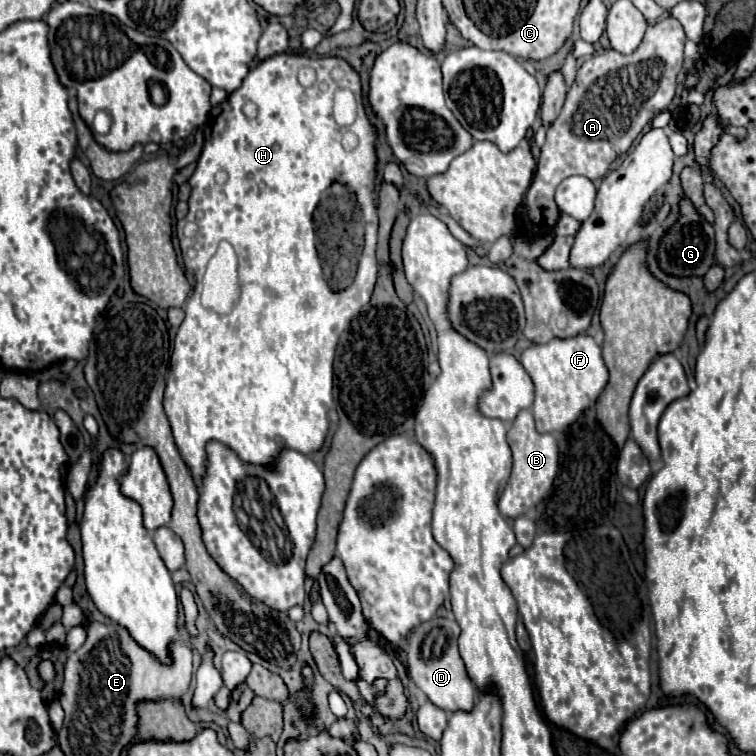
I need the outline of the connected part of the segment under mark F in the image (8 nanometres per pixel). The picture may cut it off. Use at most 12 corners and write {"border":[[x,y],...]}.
{"border":[[590,335],[530,345],[540,433],[562,433],[608,385]]}

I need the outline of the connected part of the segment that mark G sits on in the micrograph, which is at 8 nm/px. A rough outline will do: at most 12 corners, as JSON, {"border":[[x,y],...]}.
{"border":[[684,195],[660,239],[658,265],[704,277],[714,265],[714,225]]}

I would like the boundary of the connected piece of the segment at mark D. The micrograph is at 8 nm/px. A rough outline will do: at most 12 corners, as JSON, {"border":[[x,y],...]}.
{"border":[[456,621],[410,633],[414,685],[448,713],[472,711],[476,687],[458,653]]}

